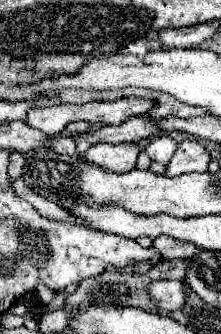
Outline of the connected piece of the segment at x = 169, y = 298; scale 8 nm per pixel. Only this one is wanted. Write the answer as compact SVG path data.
M159 280L149 284L149 294L161 314L181 310L185 304L185 284L179 280Z

